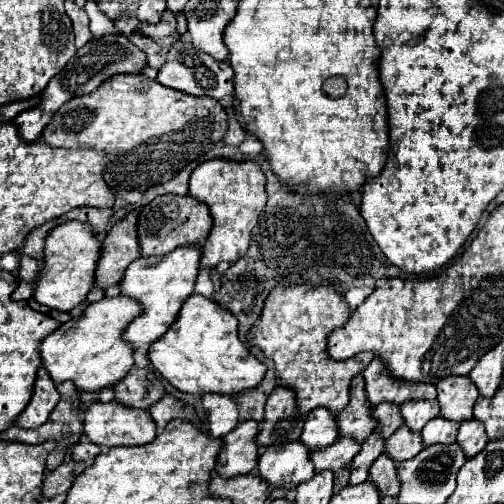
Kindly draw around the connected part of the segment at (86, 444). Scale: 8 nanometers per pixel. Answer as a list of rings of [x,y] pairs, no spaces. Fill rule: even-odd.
[[[79,441],[79,443],[75,443],[75,445],[71,447],[71,457],[73,457],[73,461],[85,461],[85,463],[89,463],[89,461],[93,461],[99,453],[101,453],[101,447],[95,445],[95,443],[91,443],[91,441]]]

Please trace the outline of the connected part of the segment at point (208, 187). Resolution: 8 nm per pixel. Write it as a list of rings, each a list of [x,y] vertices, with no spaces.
[[[211,159],[201,163],[189,179],[189,195],[209,207],[213,229],[201,251],[201,269],[213,269],[221,261],[235,263],[247,255],[251,245],[251,231],[265,207],[265,175],[257,163],[231,163],[225,159]]]

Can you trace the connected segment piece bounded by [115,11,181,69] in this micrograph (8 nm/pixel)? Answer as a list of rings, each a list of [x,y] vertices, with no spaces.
[[[165,11],[163,19],[157,25],[141,23],[131,17],[121,17],[117,19],[115,27],[125,33],[125,37],[129,37],[133,45],[147,53],[149,67],[153,69],[161,69],[161,65],[165,65],[171,45],[181,39],[177,31],[177,19],[171,11]]]

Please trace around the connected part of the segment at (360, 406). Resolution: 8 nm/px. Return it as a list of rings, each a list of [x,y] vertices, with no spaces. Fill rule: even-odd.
[[[363,375],[353,377],[351,381],[351,401],[349,405],[337,415],[337,429],[339,437],[351,437],[357,443],[365,441],[369,433],[375,429],[373,417],[369,409],[365,409],[365,381]]]

